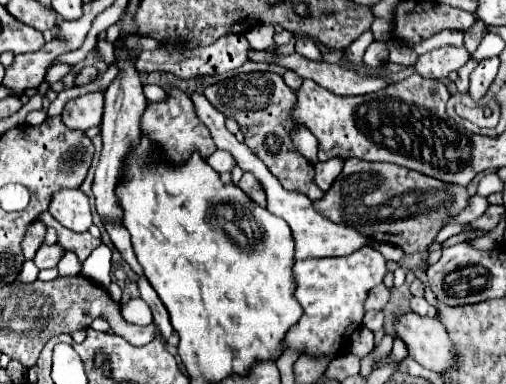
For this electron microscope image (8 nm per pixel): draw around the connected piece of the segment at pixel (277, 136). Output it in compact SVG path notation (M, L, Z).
M253 71L253 73L239 73L231 79L219 81L209 85L203 93L215 109L223 115L233 117L245 135L245 145L257 153L257 157L267 165L267 169L281 181L285 189L305 193L309 199L319 199L323 191L313 183L313 165L301 157L289 137L289 131L295 127L291 117L291 105L295 105L295 91L285 85L283 77L271 71Z

